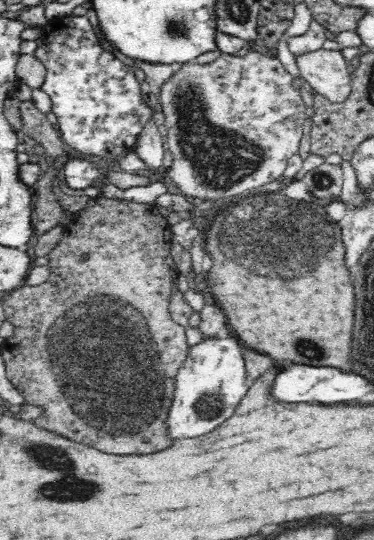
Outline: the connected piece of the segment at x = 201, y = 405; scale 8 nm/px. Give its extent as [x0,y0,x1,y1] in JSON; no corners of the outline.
[169,330,252,438]

